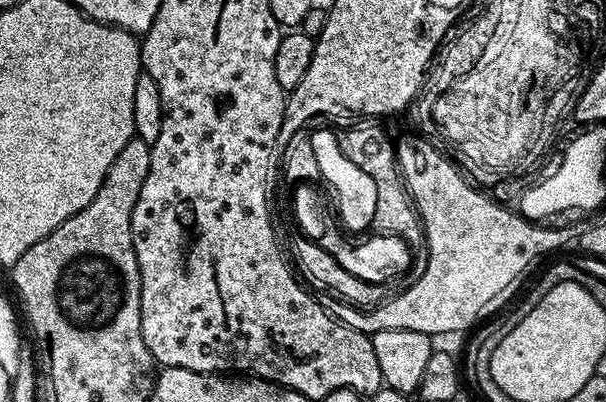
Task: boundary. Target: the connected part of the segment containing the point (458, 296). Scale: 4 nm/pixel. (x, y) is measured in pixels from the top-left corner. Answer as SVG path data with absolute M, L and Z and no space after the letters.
M414 137L403 138L397 142L397 165L402 181L409 191L409 197L423 223L423 229L427 231L427 263L425 272L421 272L421 280L417 280L417 284L413 284L405 292L391 296L384 306L379 306L376 310L359 311L357 307L350 306L347 300L340 300L331 292L318 295L321 308L325 308L325 312L329 312L332 318L369 335L389 328L405 328L409 332L432 336L451 334L454 330L470 331L488 316L502 311L516 297L514 282L530 268L531 262L537 261L542 254L547 254L550 250L559 250L570 242L574 243L577 238L577 231L573 228L545 232L535 227L535 223L527 222L518 214L499 208L497 204L477 196L474 188L461 180L450 158L444 158L426 137Z

